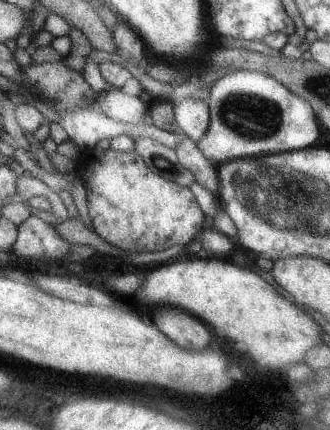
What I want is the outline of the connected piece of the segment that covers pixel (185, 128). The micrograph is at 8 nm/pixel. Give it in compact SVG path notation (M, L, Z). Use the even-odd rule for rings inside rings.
M184 99L175 104L175 119L180 130L197 144L210 127L210 109L202 99Z

